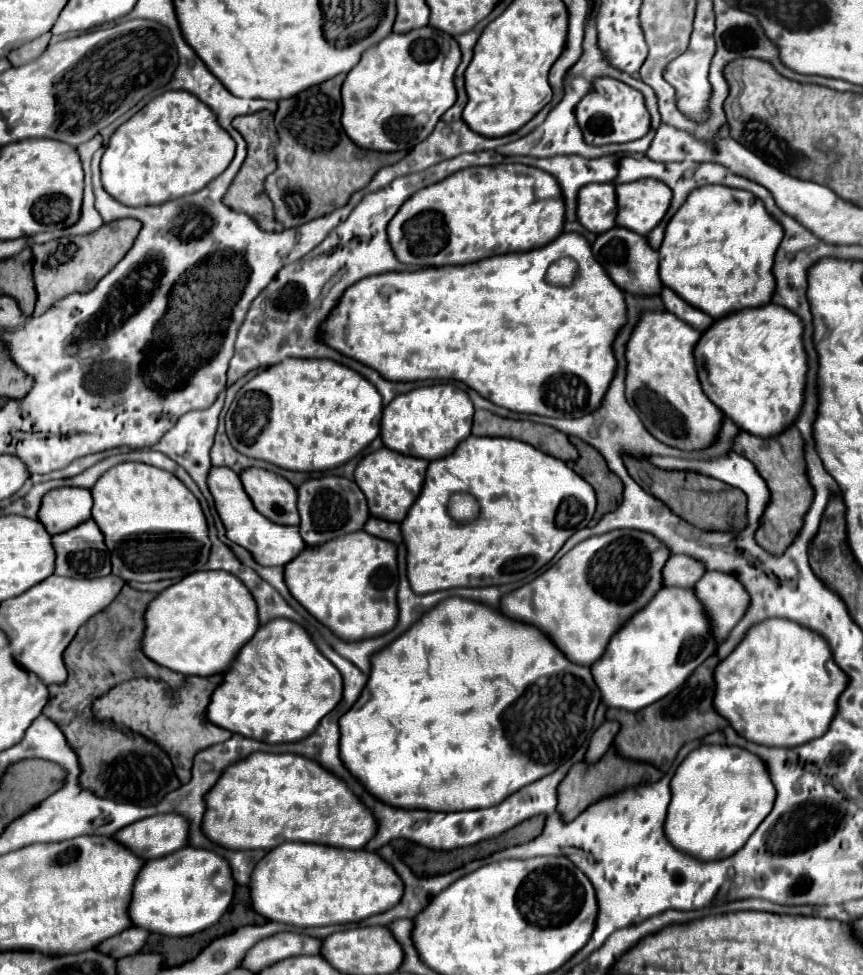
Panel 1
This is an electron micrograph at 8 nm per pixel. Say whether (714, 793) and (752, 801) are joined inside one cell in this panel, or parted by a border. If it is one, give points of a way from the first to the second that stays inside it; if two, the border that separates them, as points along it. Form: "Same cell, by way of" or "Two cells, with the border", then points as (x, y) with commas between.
Same cell, by way of (752, 796)

